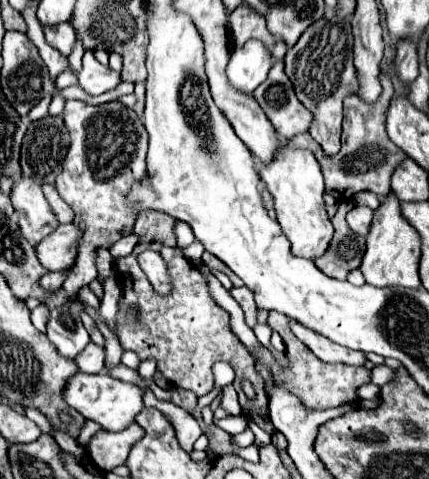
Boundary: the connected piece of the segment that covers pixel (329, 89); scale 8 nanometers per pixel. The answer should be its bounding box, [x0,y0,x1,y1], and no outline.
[285,16,359,154]

